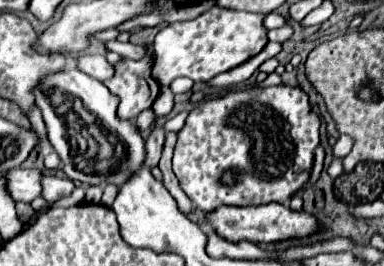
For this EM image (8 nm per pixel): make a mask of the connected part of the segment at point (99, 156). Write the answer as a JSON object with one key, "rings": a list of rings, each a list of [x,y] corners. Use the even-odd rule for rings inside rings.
{"rings":[[[69,66],[59,72],[51,72],[41,78],[41,84],[37,84],[37,90],[33,90],[35,104],[39,106],[45,126],[47,126],[47,138],[55,152],[61,158],[61,170],[65,176],[73,182],[81,182],[87,186],[105,186],[115,184],[121,186],[129,176],[133,176],[145,160],[145,142],[141,134],[135,128],[133,120],[119,120],[117,118],[117,96],[113,96],[99,80],[93,80],[91,76],[83,74],[79,68]],[[63,92],[73,98],[79,98],[81,106],[93,116],[93,124],[89,126],[85,120],[79,122],[67,122],[67,116],[59,116],[55,108],[49,102],[49,94]]]}

